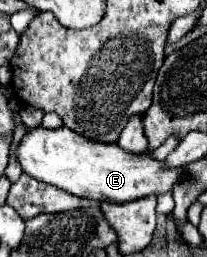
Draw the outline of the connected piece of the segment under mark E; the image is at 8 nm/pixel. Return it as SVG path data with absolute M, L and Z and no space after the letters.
M68 127L30 129L28 135L18 143L16 159L22 165L22 171L38 181L44 181L78 197L108 203L126 203L148 195L162 195L170 191L174 183L178 183L184 175L182 169L162 169L162 163L152 159L150 153L132 155L128 151L122 151L122 147L118 147L116 143L96 143L84 139Z

